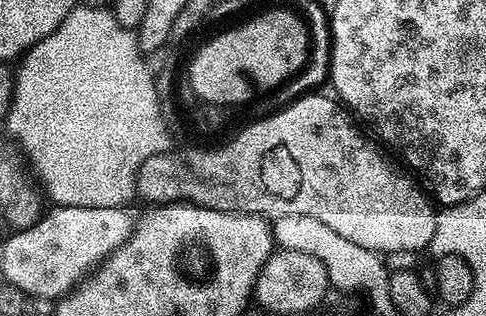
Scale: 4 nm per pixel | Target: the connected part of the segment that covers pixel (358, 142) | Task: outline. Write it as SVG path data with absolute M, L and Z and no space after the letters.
M321 94L300 96L294 104L288 104L282 112L254 119L252 121L254 124L247 125L234 140L229 140L226 144L219 145L218 148L181 148L178 152L170 150L147 158L147 162L143 162L143 166L139 166L137 171L136 195L138 197L142 196L147 202L146 205L149 206L184 202L187 204L197 204L200 208L223 210L224 212L250 212L256 216L266 218L276 218L286 216L287 214L307 214L307 218L319 218L319 222L331 226L331 230L335 230L338 234L343 234L343 238L348 238L350 242L356 242L359 246L367 246L367 250L375 250L382 254L388 254L388 252L417 252L420 248L423 248L423 250L428 249L431 238L435 234L438 209L435 207L434 201L427 195L426 189L408 171L405 171L406 173L400 172L353 125L354 117L332 95L329 95L330 97L317 95Z

